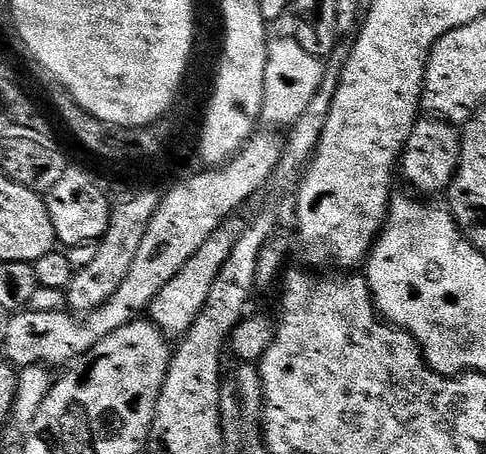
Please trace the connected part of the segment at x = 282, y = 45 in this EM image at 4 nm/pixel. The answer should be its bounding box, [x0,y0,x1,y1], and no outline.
[261,38,324,128]

